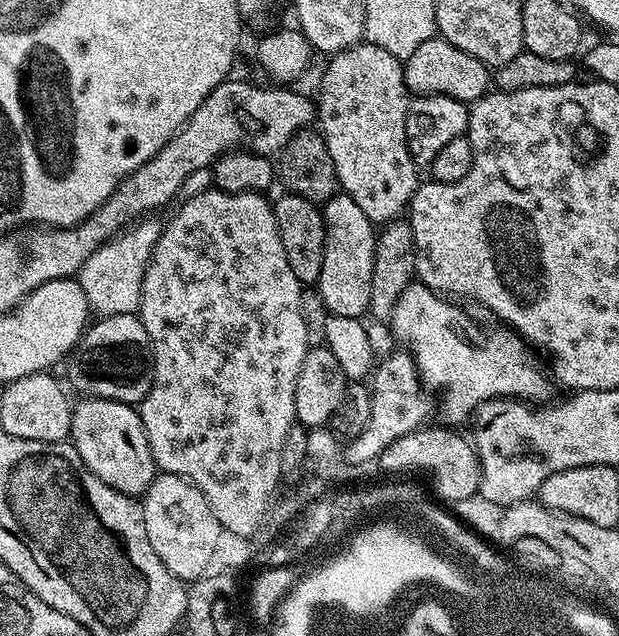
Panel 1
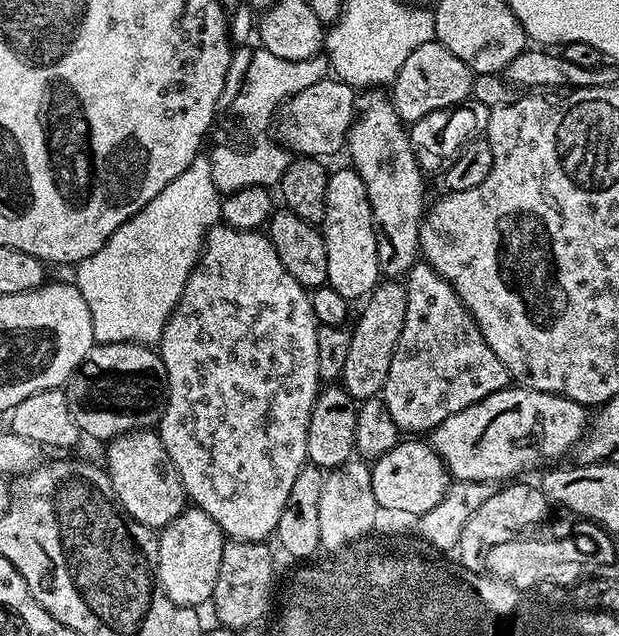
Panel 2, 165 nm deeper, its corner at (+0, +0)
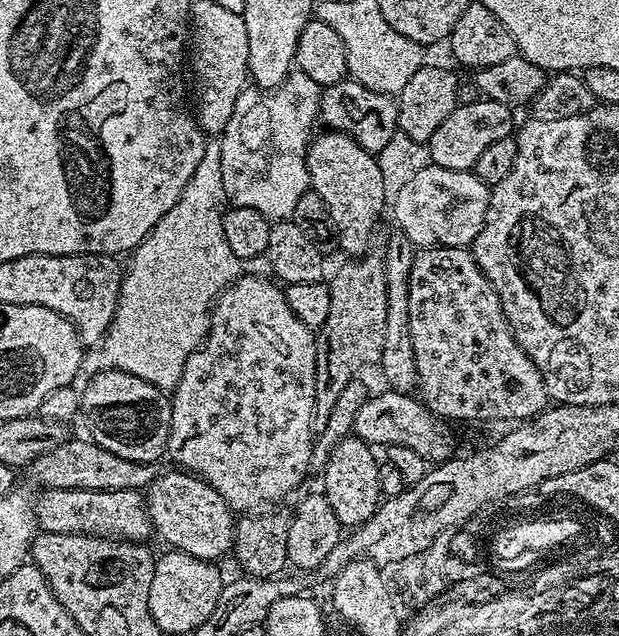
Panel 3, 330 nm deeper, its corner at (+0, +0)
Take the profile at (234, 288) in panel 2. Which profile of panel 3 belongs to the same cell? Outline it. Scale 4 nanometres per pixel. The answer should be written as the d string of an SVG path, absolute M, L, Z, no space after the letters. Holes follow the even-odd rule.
M245 274L221 292L212 306L212 321L208 324L208 335L199 349L192 352L190 358L186 358L182 378L170 396L172 421L166 449L167 459L172 459L176 463L173 465L214 486L214 490L222 494L224 501L236 514L248 514L253 510L263 509L265 507L263 504L272 504L275 500L290 495L307 476L310 476L310 458L314 441L312 423L317 423L318 420L316 415L316 332L304 325L298 318L298 314L294 314L294 310L290 310L284 297L284 288L275 279L265 276Z

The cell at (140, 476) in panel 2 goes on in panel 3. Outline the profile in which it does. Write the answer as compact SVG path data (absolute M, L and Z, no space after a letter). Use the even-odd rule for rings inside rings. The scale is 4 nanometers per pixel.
M172 470L176 472L161 471L151 485L146 489L146 503L148 505L148 516L152 519L155 535L161 536L168 543L169 549L177 552L185 552L203 560L219 561L219 556L224 556L233 551L234 513L232 507L210 486L206 481L190 472L183 470Z

